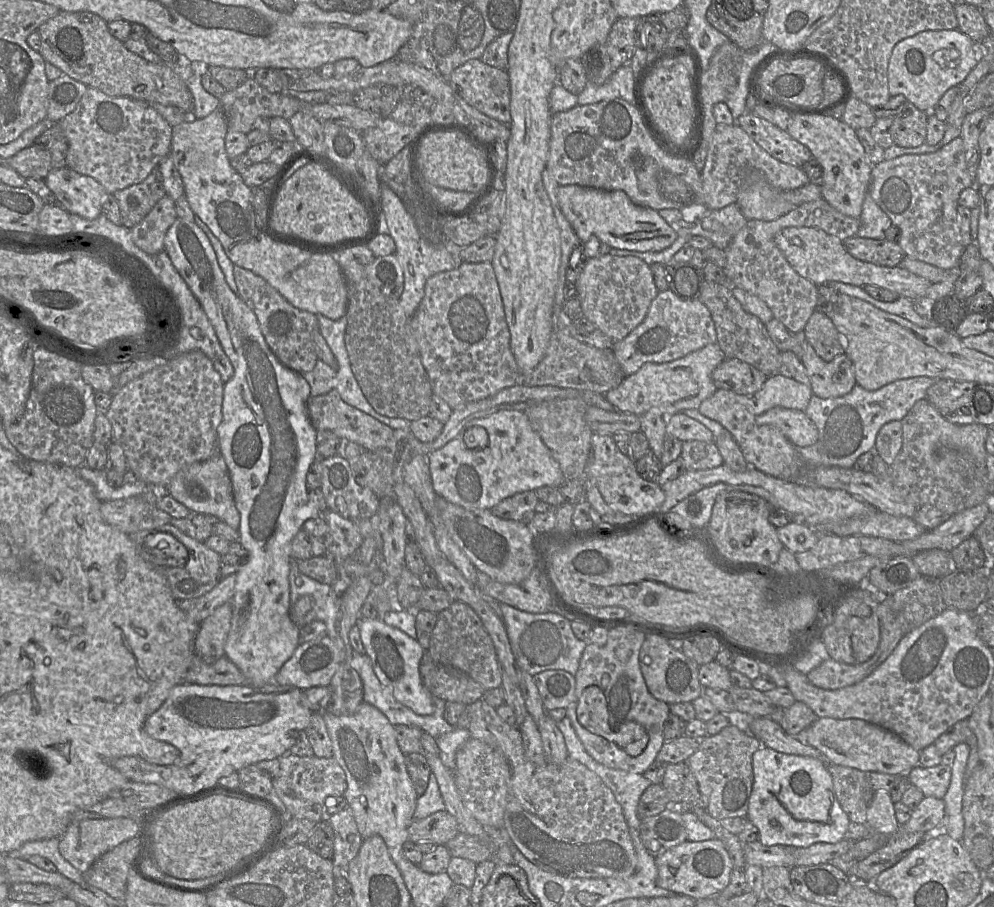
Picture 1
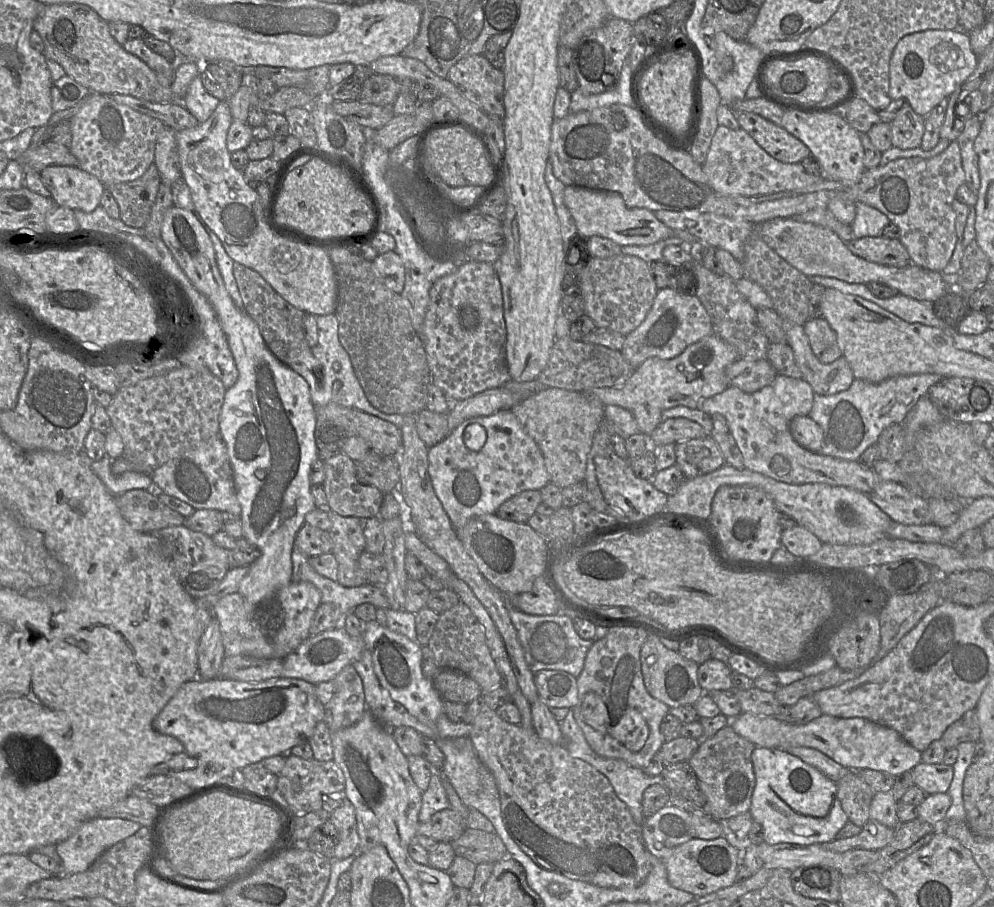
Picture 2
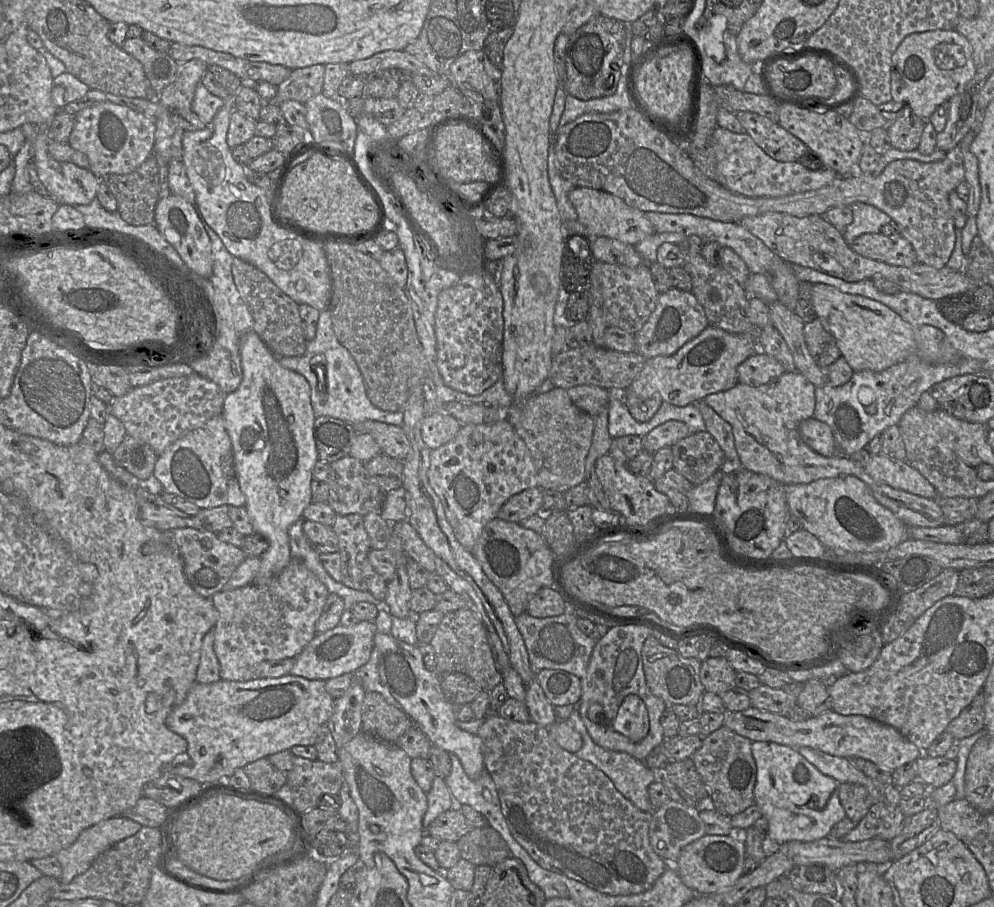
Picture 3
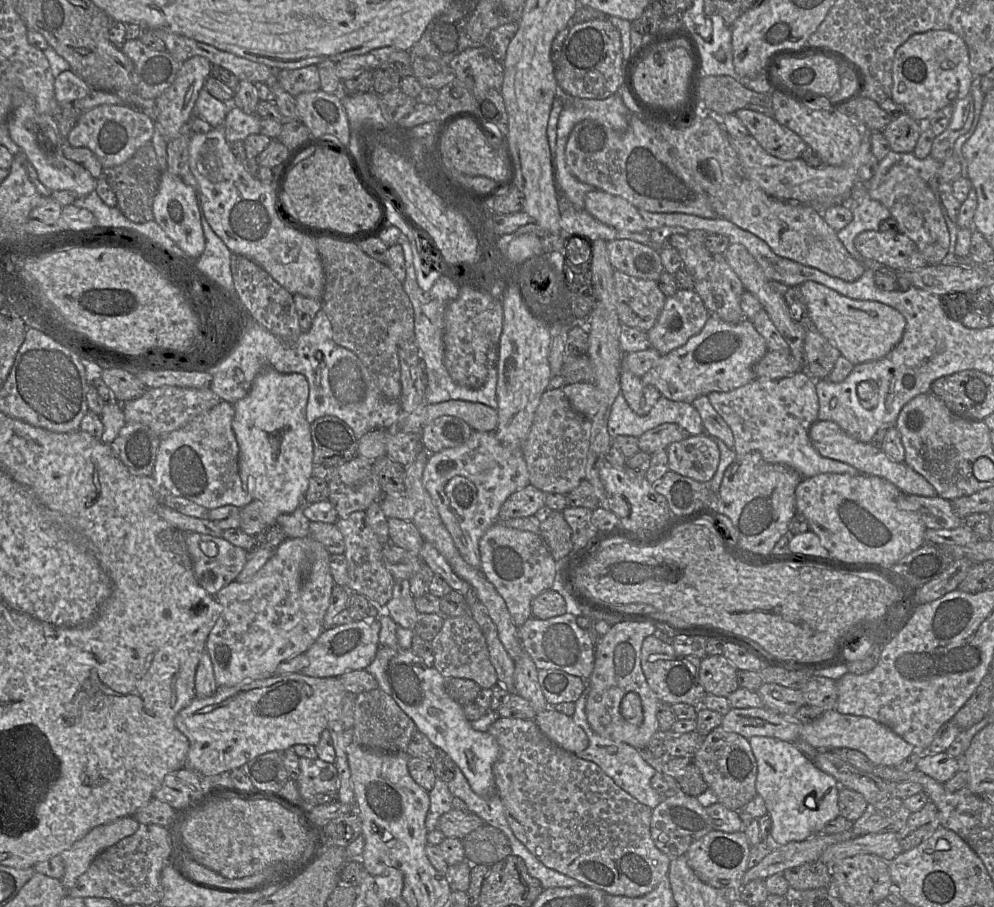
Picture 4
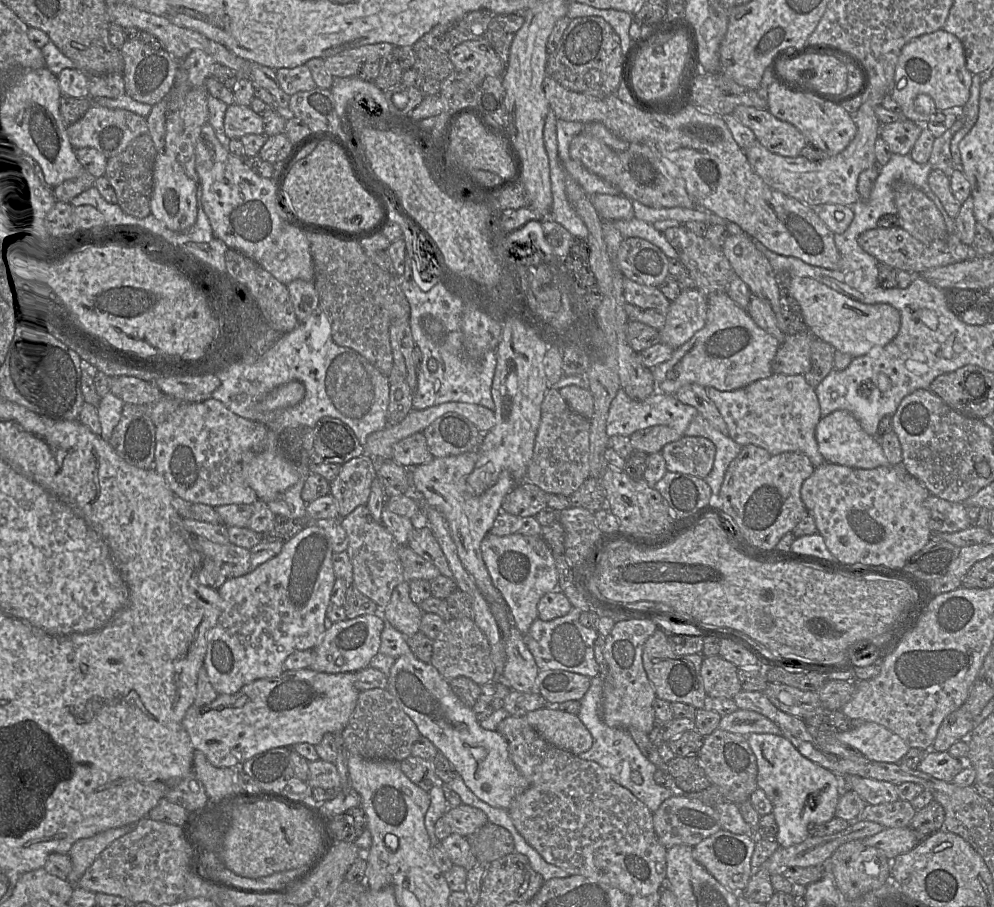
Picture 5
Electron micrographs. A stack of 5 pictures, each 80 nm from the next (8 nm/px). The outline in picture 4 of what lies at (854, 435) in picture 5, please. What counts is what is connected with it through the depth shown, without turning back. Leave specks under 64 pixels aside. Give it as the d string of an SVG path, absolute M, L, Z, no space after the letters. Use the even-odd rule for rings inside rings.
M817 420L811 425L808 434L812 445L824 457L849 464L861 474L883 478L894 484L901 493L930 498L937 496L934 487L904 462L893 461L872 443L863 443L852 438L833 421Z

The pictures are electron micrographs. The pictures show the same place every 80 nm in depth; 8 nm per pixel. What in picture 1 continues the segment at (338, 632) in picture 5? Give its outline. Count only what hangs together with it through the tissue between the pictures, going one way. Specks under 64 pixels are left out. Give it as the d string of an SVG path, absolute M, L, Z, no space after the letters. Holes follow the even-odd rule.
M325 635L300 643L274 678L279 685L295 686L301 690L314 686L329 686L343 658L341 638Z

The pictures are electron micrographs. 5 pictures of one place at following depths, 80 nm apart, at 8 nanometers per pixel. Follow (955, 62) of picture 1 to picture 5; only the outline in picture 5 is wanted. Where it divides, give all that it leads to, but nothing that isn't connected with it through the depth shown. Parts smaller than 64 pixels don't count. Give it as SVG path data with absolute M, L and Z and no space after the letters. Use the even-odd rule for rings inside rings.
M941 29L912 39L902 49L890 94L901 107L902 115L913 122L930 122L943 111L955 112L957 119L970 97L973 74L966 66L965 50L961 40Z

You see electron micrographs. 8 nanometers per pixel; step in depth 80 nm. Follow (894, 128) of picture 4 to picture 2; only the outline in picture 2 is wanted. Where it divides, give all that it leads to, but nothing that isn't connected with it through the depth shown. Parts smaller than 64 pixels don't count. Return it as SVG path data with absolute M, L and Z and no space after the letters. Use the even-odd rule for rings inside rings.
M906 102L891 124L892 146L909 150L919 148L925 132L926 117L917 114Z

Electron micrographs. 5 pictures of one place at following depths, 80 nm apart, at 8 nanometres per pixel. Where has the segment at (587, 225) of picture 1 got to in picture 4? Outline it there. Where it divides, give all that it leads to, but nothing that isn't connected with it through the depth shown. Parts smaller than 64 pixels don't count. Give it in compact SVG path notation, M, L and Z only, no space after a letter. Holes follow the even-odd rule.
M594 189L585 195L584 210L616 230L634 233L647 231L639 210L620 196Z

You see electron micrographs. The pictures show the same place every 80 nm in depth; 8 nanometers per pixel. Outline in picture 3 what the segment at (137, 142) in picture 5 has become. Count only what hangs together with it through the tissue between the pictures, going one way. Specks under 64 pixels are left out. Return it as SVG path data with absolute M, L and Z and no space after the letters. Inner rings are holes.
M151 154L128 174L108 174L99 179L114 195L121 218L133 226L154 224L158 202L159 170Z

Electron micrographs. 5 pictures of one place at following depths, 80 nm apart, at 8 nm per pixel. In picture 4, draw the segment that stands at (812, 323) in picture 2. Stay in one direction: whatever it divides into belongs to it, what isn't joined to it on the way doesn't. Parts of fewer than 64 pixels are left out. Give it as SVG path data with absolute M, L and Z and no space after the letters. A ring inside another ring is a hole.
M813 327L805 334L804 369L815 381L827 378L841 356L836 346Z

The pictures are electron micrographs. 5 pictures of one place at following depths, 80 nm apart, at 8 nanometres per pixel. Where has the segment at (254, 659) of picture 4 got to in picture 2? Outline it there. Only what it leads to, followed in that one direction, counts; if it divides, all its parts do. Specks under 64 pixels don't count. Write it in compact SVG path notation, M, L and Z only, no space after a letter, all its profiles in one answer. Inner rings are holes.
M308 581L290 582L277 592L273 600L262 606L249 603L240 593L235 592L221 598L211 609L218 620L223 639L225 656L253 656L256 658L284 659L309 635L312 619L321 605L321 592Z

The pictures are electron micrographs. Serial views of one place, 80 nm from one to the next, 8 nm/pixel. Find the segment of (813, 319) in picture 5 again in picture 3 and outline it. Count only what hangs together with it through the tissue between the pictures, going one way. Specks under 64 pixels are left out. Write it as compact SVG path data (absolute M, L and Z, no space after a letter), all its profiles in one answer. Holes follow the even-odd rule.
M817 283L811 288L811 304L816 318L834 337L841 356L854 372L881 372L911 356L930 364L952 364L960 359L958 351L939 328L914 327L887 306L870 298L846 294L833 286Z

